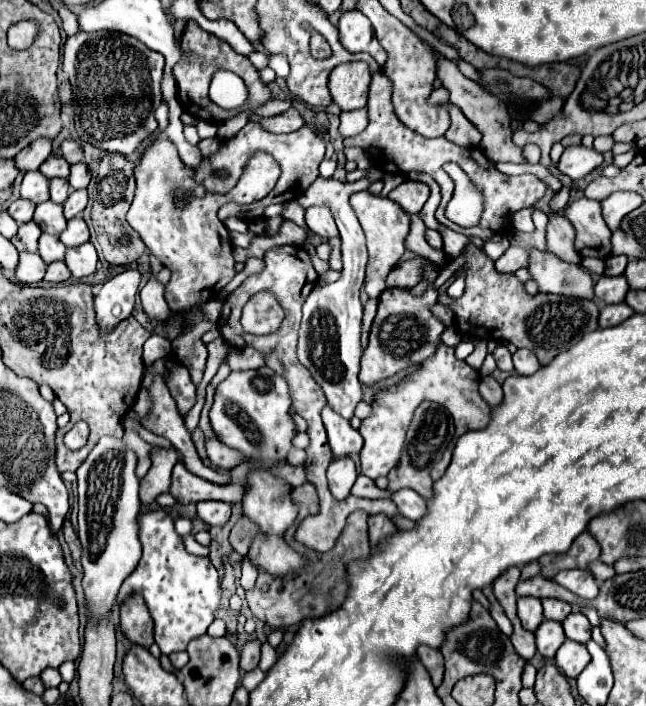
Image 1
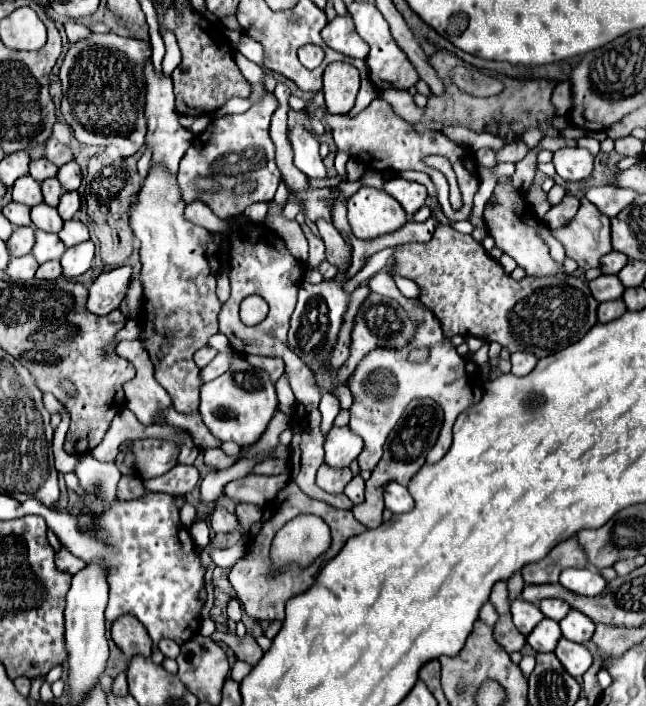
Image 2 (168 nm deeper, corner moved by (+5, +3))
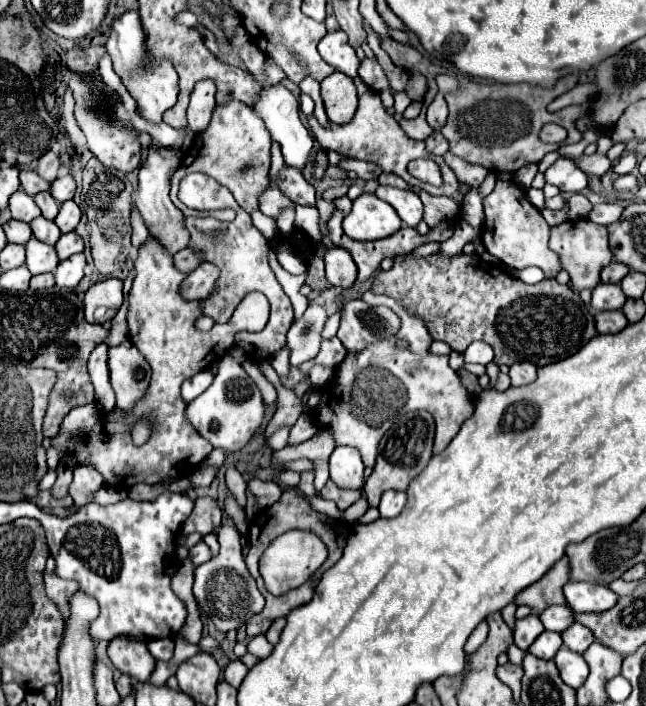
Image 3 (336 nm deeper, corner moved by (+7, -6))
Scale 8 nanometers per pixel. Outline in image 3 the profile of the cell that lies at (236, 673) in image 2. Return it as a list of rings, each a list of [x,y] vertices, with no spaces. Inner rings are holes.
[[[239,659],[231,661],[231,663],[223,669],[223,677],[225,677],[225,681],[227,681],[229,685],[233,685],[233,687],[239,687],[247,673],[249,673],[249,669],[247,669]]]

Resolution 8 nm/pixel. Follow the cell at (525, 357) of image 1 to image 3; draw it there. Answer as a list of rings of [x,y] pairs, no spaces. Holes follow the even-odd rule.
[[[517,363],[509,369],[509,377],[511,377],[511,385],[513,387],[523,387],[533,383],[533,379],[537,379],[537,367],[531,363]]]

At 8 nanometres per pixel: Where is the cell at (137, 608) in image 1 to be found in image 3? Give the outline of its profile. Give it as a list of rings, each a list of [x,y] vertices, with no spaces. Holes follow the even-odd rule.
[[[115,637],[109,643],[109,659],[111,663],[125,675],[131,675],[137,681],[147,681],[155,669],[155,659],[149,653],[147,645],[141,641]]]

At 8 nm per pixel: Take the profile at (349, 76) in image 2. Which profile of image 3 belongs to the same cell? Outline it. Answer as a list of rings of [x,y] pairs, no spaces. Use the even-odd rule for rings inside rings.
[[[335,71],[321,81],[321,99],[329,121],[349,123],[357,111],[357,89],[349,77]]]

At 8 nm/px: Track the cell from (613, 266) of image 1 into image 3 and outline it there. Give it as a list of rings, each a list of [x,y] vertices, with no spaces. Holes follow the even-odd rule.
[[[613,261],[613,263],[609,263],[609,265],[601,271],[601,281],[603,281],[603,283],[619,283],[627,273],[629,273],[629,267],[627,267],[627,265]]]

